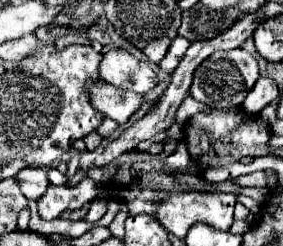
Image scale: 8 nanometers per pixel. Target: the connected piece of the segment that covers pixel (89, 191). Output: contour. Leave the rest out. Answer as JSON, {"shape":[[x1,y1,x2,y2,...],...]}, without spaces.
{"shape":[[86,177,86,181,82,181,82,185,74,189,66,189,64,185,48,185,46,193,36,203,42,219,56,219,62,211,78,209,96,197,98,187,92,179]]}

